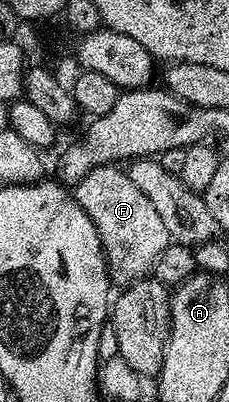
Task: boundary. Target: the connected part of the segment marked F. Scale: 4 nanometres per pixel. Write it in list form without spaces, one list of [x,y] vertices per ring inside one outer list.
[[[116,164],[95,167],[82,181],[76,182],[75,196],[79,207],[95,223],[95,231],[99,231],[112,284],[124,287],[148,278],[171,238],[167,227],[163,227],[163,219],[151,207],[151,199],[131,183],[128,172]]]

